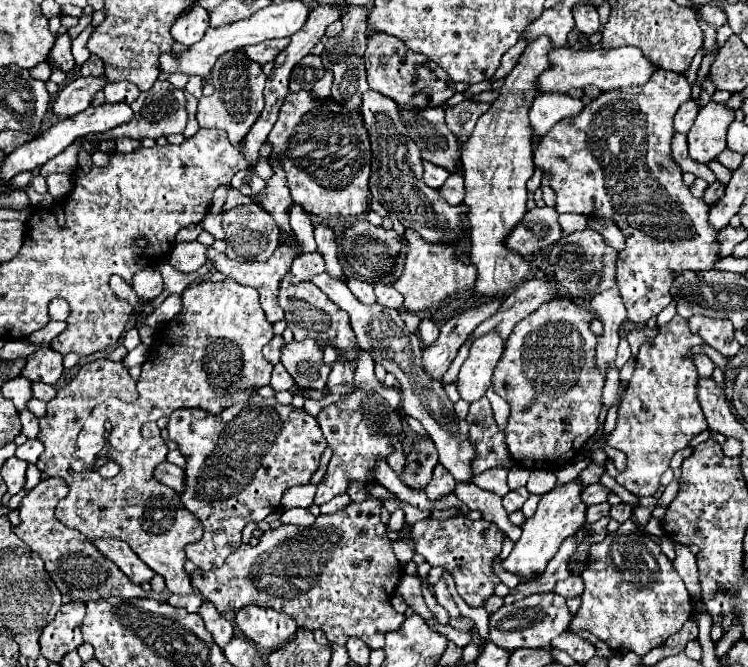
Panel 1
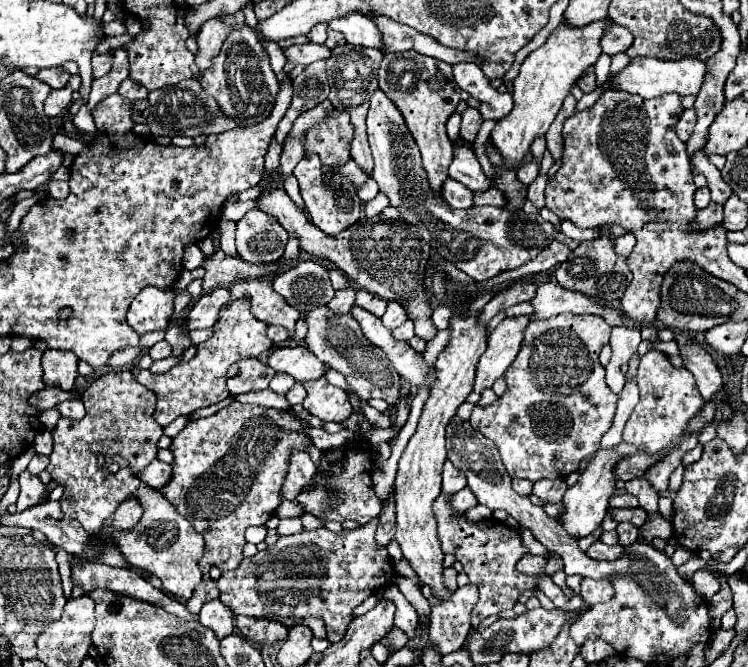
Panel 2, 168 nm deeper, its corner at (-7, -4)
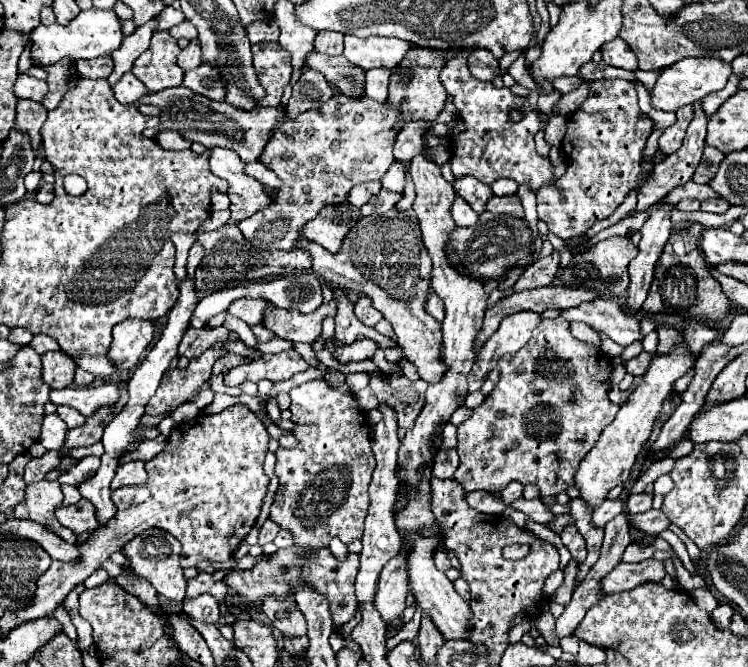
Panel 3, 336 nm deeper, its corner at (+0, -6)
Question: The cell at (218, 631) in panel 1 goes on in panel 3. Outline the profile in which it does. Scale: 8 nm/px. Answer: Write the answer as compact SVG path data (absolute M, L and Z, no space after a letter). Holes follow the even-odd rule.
M202 594L194 600L184 600L184 612L192 620L202 620L202 622L208 622L208 624L218 624L220 618L222 618L220 604L210 594Z

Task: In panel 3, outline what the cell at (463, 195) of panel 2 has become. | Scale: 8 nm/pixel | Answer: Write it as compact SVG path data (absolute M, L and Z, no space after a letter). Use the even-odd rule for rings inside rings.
M456 196L454 204L452 204L452 216L458 226L474 226L478 222L478 214L460 196Z

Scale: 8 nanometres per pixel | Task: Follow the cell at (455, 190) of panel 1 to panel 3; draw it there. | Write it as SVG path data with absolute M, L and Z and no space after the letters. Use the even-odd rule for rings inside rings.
M492 196L492 198L486 202L486 210L494 212L494 214L512 212L512 216L524 218L524 210L522 210L522 204L520 204L518 196Z

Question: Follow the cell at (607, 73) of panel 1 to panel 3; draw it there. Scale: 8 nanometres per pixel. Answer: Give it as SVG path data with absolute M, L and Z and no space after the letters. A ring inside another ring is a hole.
M686 58L686 60L674 62L672 66L658 70L658 80L650 92L650 102L654 108L676 112L680 106L692 104L704 98L706 94L724 88L730 74L732 74L732 66L728 62L714 60L714 58Z

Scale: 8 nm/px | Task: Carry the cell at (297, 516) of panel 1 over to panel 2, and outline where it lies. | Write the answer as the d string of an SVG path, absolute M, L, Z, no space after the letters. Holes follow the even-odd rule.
M281 518L279 526L277 526L277 534L279 536L289 536L295 532L301 532L301 520L299 518Z

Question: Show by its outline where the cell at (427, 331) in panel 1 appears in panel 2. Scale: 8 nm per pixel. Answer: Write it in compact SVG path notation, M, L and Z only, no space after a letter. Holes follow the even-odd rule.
M441 304L441 306L435 308L435 312L433 312L433 324L437 326L437 330L445 330L449 326L451 314L453 314L451 308L445 306L445 304Z

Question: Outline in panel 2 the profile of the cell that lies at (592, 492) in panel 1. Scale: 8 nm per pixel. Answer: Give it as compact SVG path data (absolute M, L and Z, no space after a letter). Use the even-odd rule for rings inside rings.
M621 494L621 496L611 498L611 506L613 508L637 508L639 500L633 494Z

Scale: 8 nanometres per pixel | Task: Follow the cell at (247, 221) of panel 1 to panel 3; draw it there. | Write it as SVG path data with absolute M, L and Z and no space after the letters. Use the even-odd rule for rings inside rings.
M340 94L316 110L300 112L274 132L260 158L260 162L286 180L286 196L278 194L270 208L242 220L238 228L250 244L274 250L294 248L302 226L312 220L322 206L344 202L352 186L380 180L386 174L394 162L392 146L400 130L398 110L388 102L378 104L366 96L350 100Z

